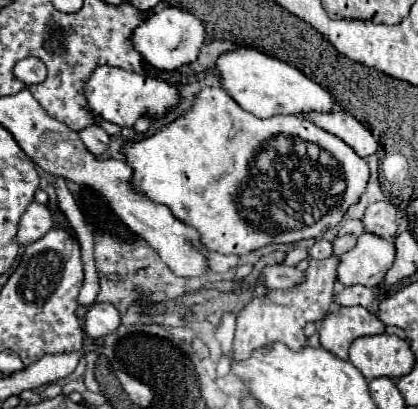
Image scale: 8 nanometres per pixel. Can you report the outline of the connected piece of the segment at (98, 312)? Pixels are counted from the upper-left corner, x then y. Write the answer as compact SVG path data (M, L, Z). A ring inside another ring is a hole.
M93 304L85 314L85 336L87 338L103 338L117 330L119 326L119 312L111 304Z

